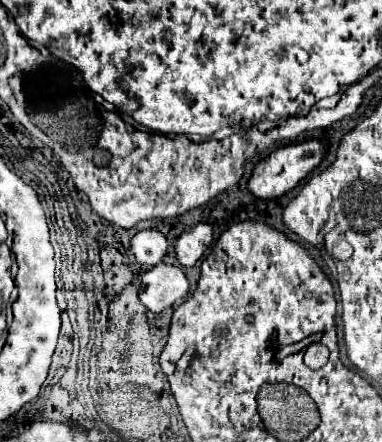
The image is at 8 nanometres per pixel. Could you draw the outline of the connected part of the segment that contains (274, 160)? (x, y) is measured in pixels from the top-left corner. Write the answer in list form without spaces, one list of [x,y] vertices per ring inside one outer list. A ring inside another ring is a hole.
[[[311,139],[305,143],[297,143],[297,145],[285,145],[257,163],[257,167],[253,169],[253,173],[249,177],[247,189],[257,199],[263,199],[263,201],[277,199],[277,197],[285,195],[287,191],[291,191],[309,171],[313,171],[321,163],[321,159],[323,159],[323,143],[321,141]]]

